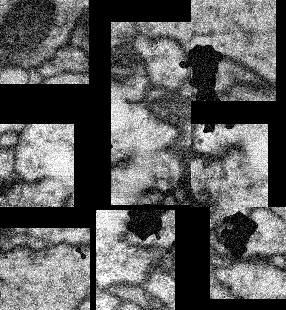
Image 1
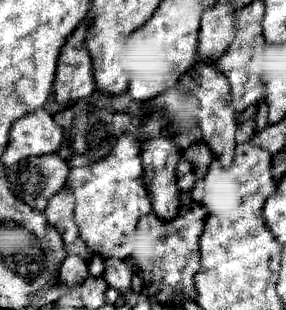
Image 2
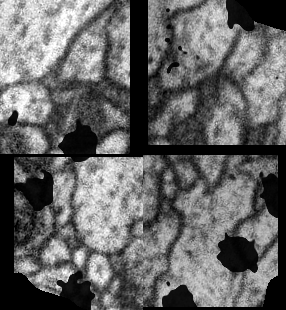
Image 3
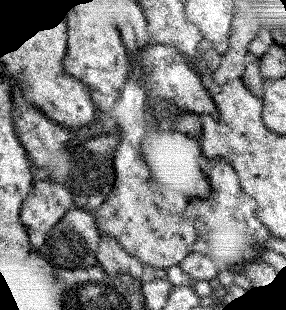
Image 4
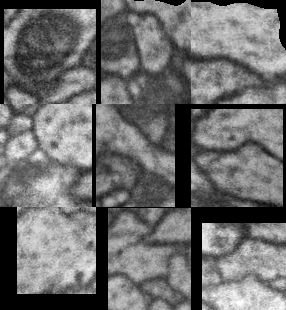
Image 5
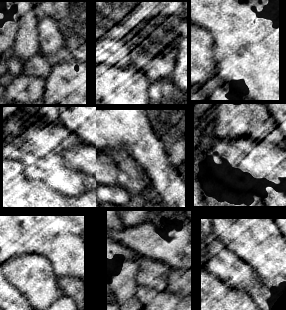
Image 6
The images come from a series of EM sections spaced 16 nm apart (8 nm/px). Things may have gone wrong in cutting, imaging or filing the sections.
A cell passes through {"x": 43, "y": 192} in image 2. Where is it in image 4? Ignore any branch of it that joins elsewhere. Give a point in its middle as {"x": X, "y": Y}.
{"x": 72, "y": 243}

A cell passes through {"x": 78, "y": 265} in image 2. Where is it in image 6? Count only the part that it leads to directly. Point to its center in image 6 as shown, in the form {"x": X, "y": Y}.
{"x": 51, "y": 38}

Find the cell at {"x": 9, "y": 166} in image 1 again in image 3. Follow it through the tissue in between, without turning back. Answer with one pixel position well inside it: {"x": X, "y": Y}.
{"x": 99, "y": 271}

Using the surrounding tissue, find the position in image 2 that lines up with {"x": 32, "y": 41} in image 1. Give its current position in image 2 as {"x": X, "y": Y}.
{"x": 37, "y": 246}

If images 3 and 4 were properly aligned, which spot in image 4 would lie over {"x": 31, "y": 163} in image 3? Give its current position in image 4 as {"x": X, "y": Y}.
{"x": 76, "y": 258}

